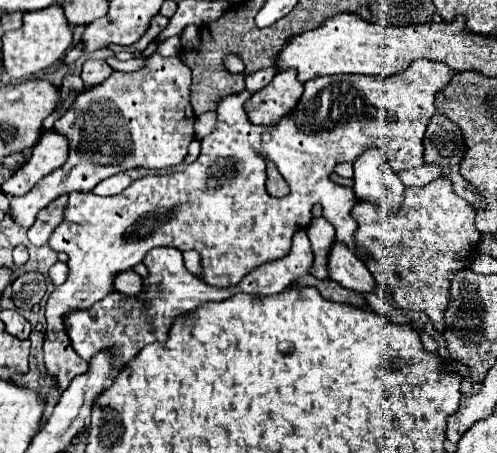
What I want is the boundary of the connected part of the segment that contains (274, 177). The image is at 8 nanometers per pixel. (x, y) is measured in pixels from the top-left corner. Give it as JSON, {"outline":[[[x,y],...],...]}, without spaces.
{"outline":[[[268,164],[268,180],[266,180],[266,190],[272,196],[286,196],[290,192],[286,180],[282,178],[282,174],[278,172],[278,168],[274,164]]]}

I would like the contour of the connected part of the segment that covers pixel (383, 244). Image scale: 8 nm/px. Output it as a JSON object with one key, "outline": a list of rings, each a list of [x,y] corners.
{"outline":[[[442,176],[436,182],[430,182],[424,188],[406,188],[404,202],[396,212],[384,212],[378,204],[358,200],[352,208],[352,218],[358,222],[358,228],[354,232],[354,244],[368,254],[366,266],[374,274],[376,282],[392,294],[394,304],[400,310],[422,310],[432,320],[434,328],[439,333],[444,331],[444,312],[450,298],[450,284],[454,278],[454,272],[464,270],[464,258],[476,256],[476,248],[480,242],[480,232],[476,230],[476,212],[470,202],[456,196],[452,188],[452,180]]]}

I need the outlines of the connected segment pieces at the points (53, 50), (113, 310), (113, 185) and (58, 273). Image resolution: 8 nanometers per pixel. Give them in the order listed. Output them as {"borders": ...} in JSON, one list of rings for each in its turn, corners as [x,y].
{"borders":[[[[56,4],[50,6],[48,10],[36,10],[36,12],[26,12],[22,18],[22,28],[10,30],[2,38],[2,58],[4,58],[4,70],[10,78],[28,78],[54,62],[62,58],[62,54],[70,48],[72,44],[72,30],[64,18],[64,10]]],[[[174,247],[154,248],[147,253],[142,263],[148,268],[148,276],[142,280],[140,294],[128,296],[114,290],[96,302],[96,306],[88,310],[72,310],[64,316],[64,326],[72,348],[86,362],[92,358],[92,354],[96,354],[96,350],[102,350],[104,346],[120,346],[120,358],[116,358],[114,374],[118,374],[120,368],[124,368],[146,344],[166,340],[170,324],[176,316],[194,310],[198,304],[226,300],[232,296],[232,286],[210,286],[190,274],[184,265],[182,252]]],[[[120,172],[120,174],[114,174],[112,178],[106,178],[104,182],[100,182],[92,192],[100,194],[100,196],[120,194],[128,184],[130,184],[130,172]]],[[[56,262],[50,270],[48,270],[54,286],[60,286],[64,280],[66,280],[66,274],[68,274],[68,266],[64,262]]]]}

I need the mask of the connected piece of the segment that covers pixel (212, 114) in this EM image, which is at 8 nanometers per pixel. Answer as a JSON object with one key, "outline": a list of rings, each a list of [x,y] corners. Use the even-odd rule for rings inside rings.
{"outline":[[[209,111],[200,116],[196,116],[196,120],[194,120],[194,132],[196,132],[196,138],[202,140],[205,136],[209,135],[216,123],[216,111]]]}

